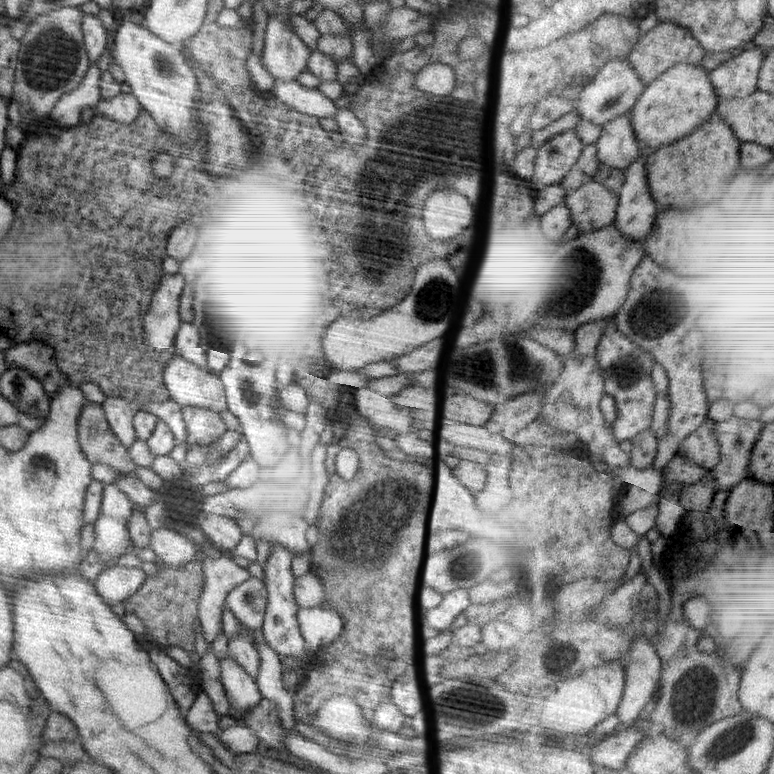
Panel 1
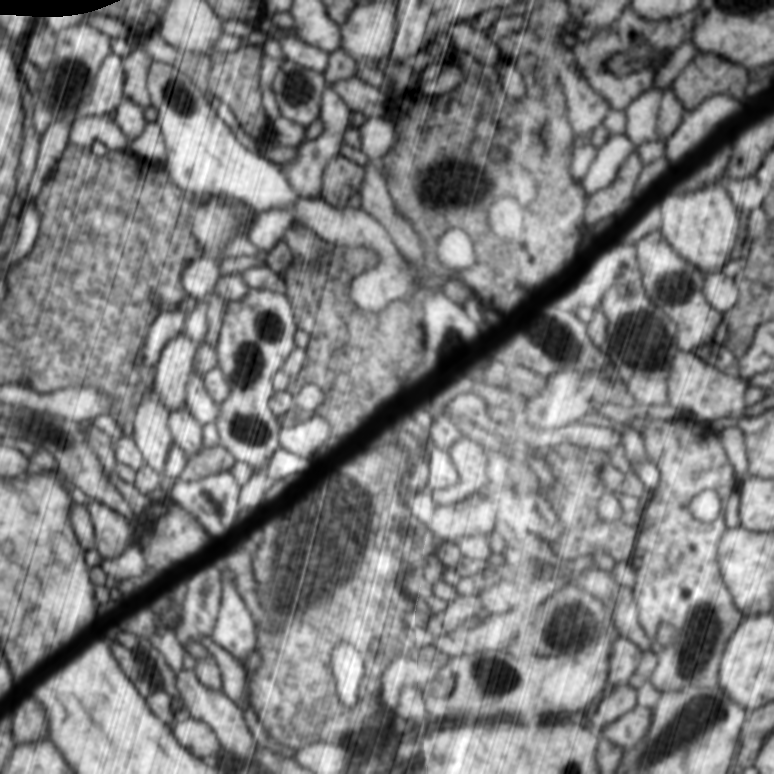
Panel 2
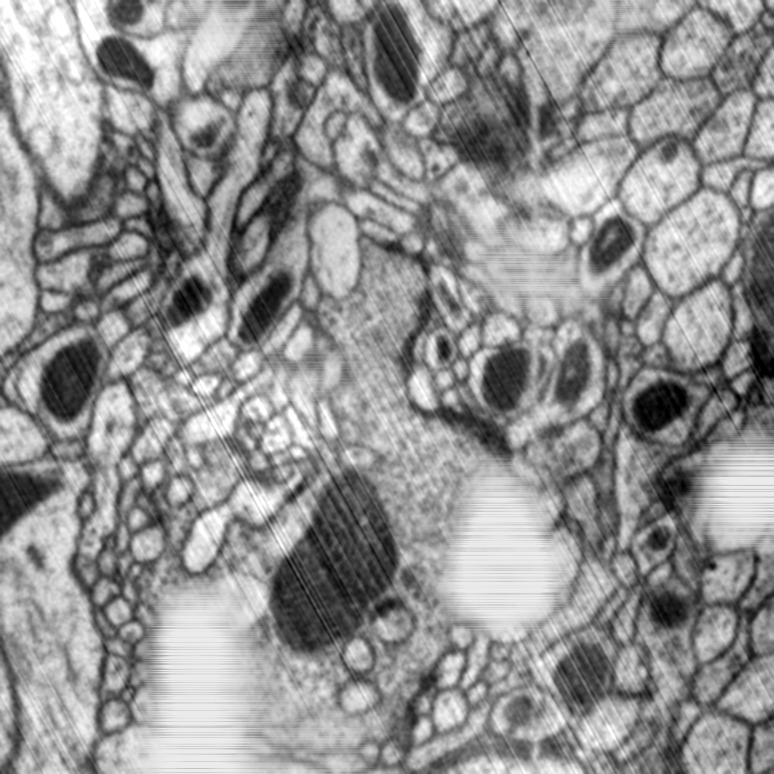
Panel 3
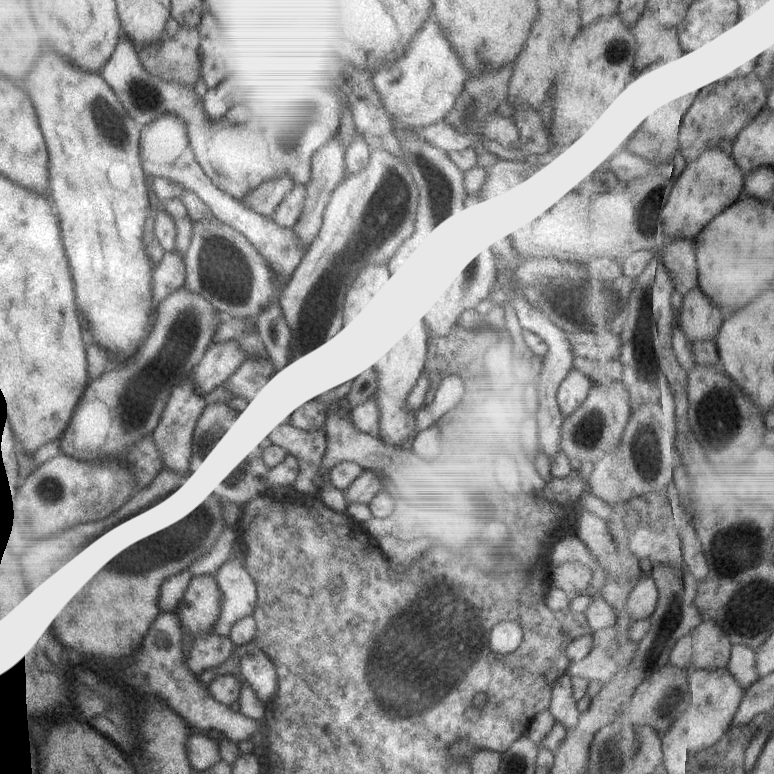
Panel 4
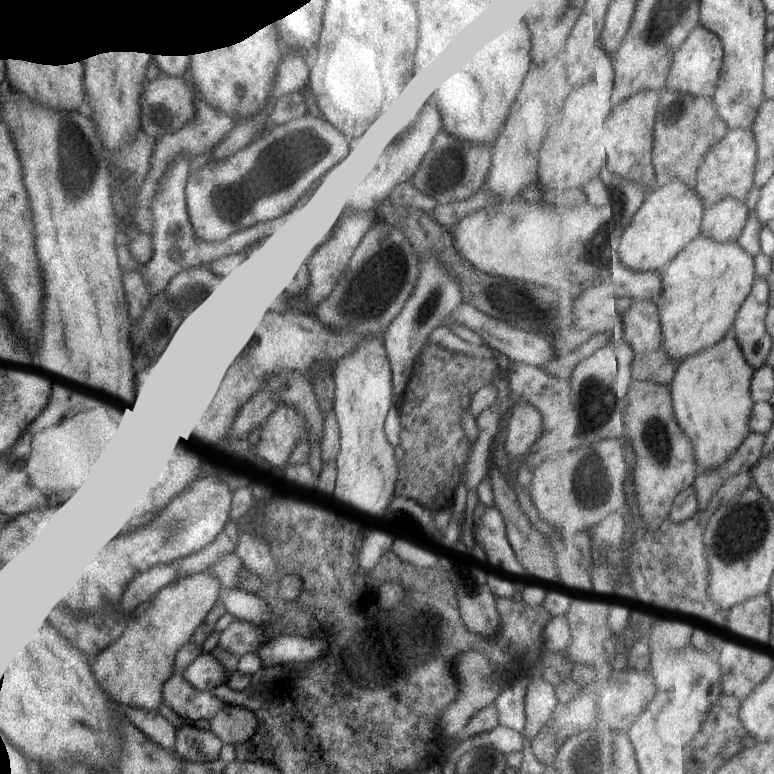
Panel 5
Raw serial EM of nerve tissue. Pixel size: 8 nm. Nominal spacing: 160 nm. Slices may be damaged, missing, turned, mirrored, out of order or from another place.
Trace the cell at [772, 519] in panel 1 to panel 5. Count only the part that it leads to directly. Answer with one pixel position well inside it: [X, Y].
[750, 628]

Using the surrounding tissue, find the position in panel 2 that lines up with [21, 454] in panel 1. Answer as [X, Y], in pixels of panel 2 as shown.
[8, 482]

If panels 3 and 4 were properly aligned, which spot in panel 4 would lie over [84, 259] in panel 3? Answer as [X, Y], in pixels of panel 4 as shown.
[122, 300]

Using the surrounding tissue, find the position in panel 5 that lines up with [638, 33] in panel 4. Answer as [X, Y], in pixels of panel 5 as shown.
[630, 36]

